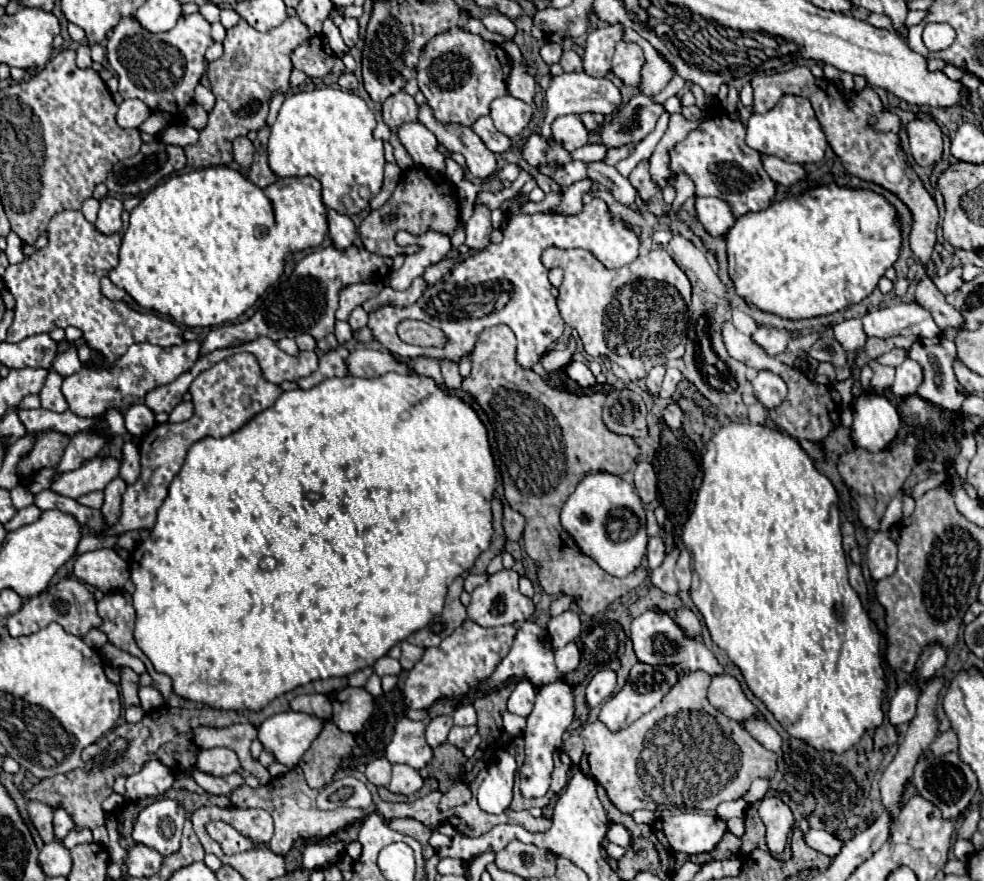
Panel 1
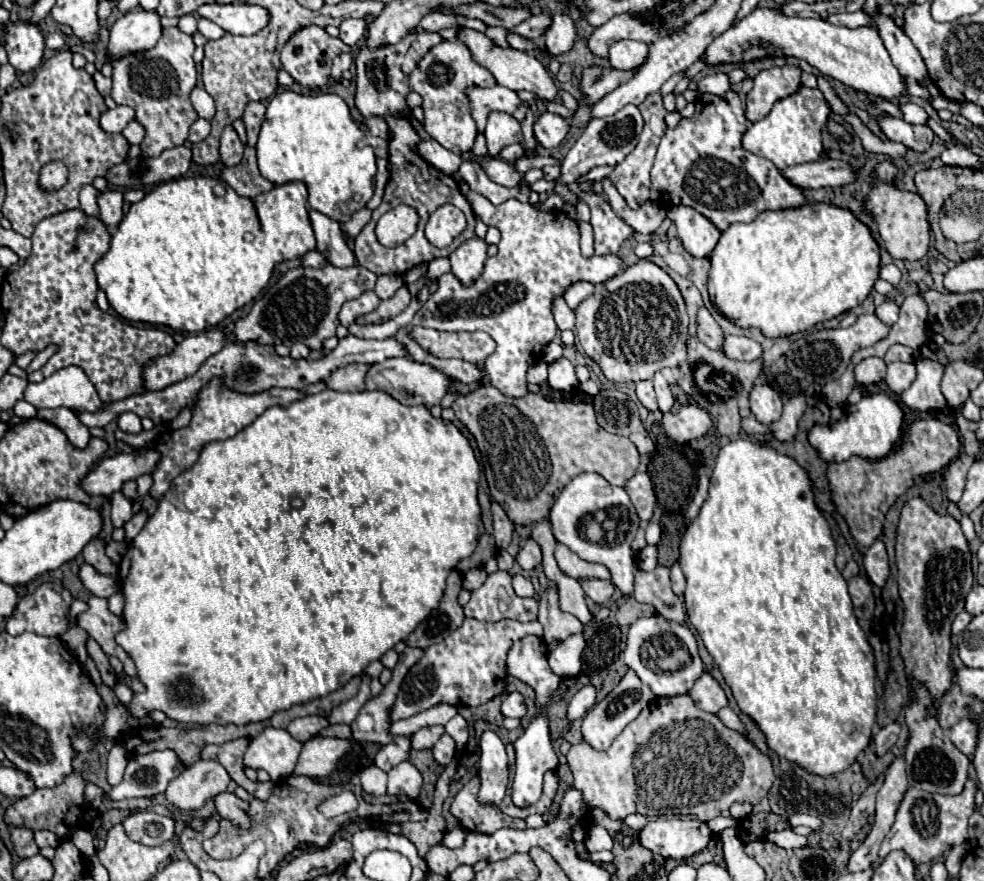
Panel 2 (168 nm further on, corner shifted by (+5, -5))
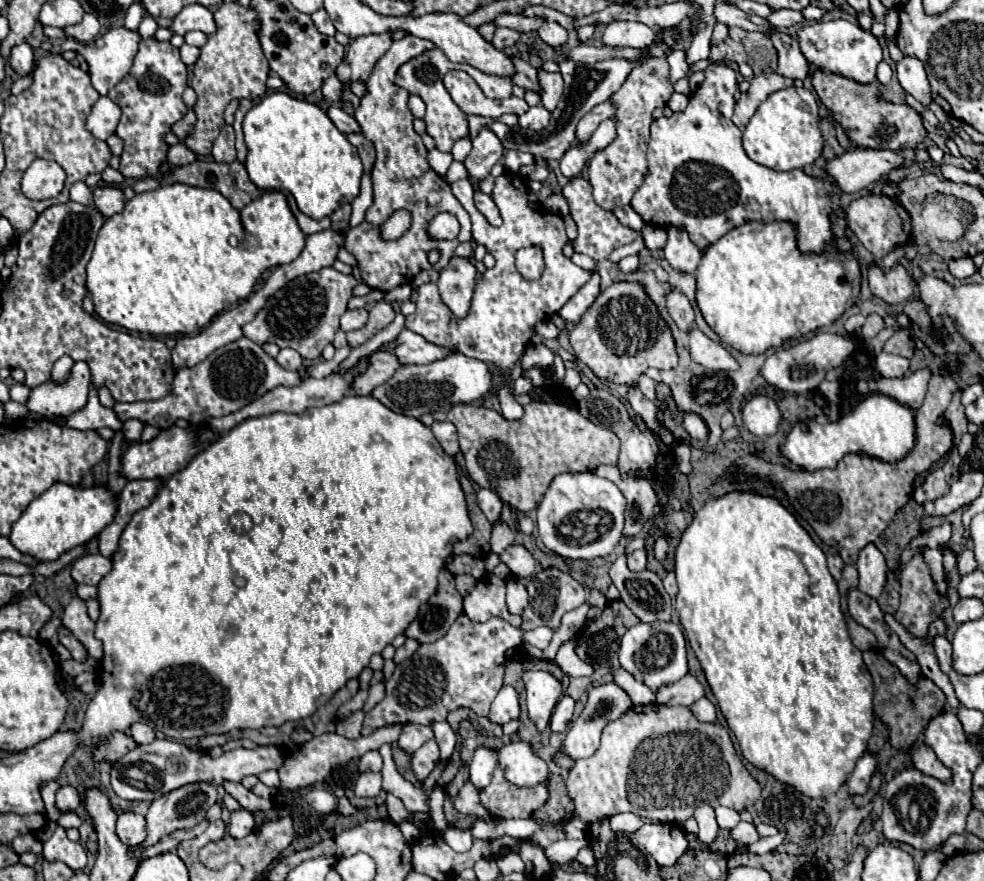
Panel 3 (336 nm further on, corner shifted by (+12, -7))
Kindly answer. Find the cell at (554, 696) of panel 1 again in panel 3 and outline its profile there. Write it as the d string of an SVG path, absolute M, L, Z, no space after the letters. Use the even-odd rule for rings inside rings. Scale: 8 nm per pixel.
M510 742L498 750L498 762L504 770L504 778L514 786L536 786L548 778L548 766L540 760L530 744Z

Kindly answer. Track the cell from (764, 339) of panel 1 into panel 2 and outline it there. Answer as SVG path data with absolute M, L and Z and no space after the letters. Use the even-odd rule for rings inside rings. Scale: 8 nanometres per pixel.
M725 336L725 344L723 344L723 354L733 358L733 360L757 360L763 354L763 346L747 336Z

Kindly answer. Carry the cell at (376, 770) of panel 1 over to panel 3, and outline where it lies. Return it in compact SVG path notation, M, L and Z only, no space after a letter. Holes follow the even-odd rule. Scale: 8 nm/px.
M380 772L360 774L360 778L356 780L356 786L354 786L356 796L368 796L368 798L378 796L380 790L382 790L382 774Z

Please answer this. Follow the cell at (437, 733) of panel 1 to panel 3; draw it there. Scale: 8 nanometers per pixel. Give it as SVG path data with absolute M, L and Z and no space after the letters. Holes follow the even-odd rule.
M404 724L400 738L398 738L398 746L406 752L406 754L414 754L424 742L428 742L432 738L432 728L430 726L420 726L420 724Z

